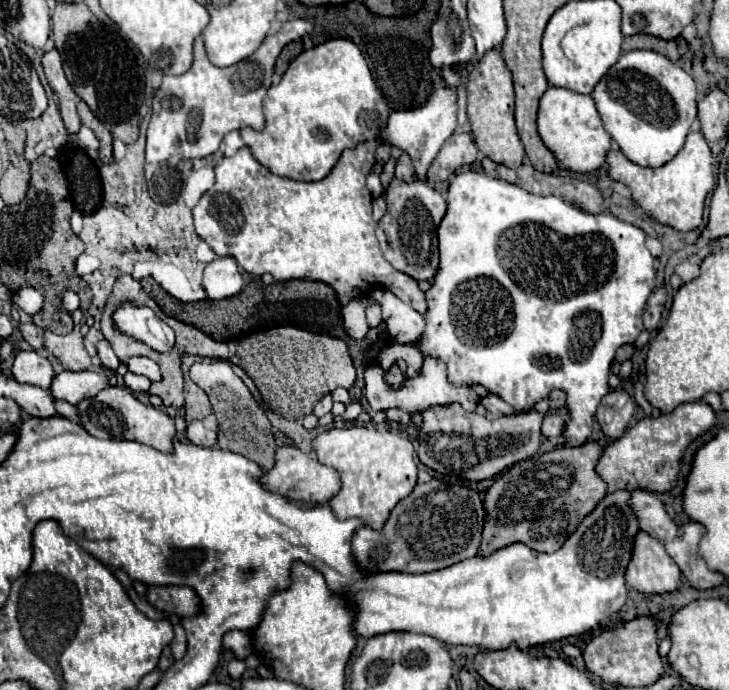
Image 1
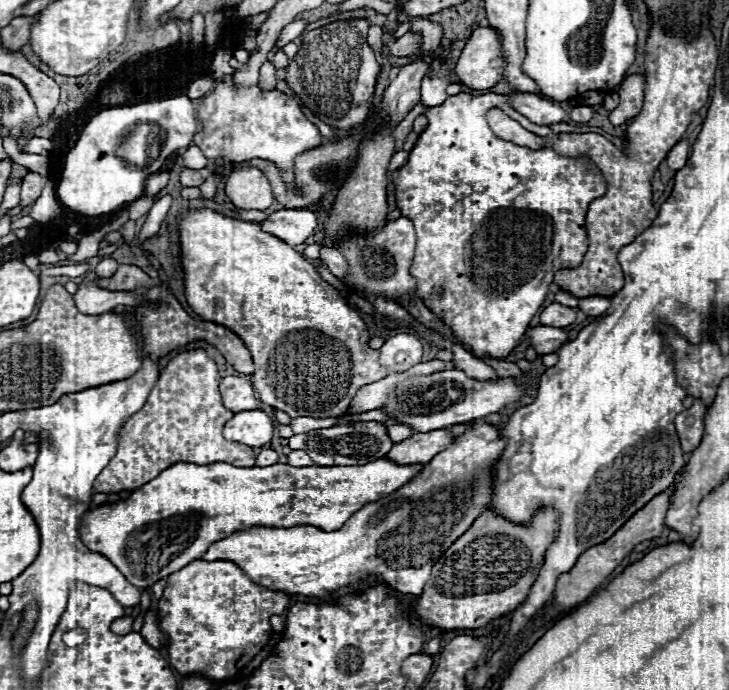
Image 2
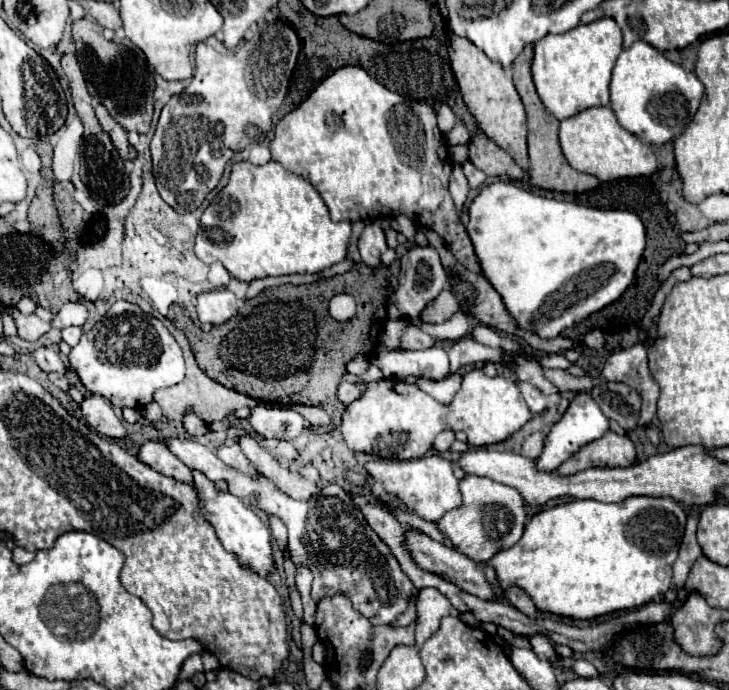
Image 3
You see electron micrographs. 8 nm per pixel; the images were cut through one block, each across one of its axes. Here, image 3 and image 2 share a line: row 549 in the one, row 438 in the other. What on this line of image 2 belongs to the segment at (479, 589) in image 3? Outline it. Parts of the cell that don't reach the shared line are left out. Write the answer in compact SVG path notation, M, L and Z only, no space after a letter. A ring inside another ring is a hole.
M414 432L410 438L394 444L394 448L386 454L394 464L426 464L430 462L438 452L442 452L450 442L454 442L452 436L442 432Z

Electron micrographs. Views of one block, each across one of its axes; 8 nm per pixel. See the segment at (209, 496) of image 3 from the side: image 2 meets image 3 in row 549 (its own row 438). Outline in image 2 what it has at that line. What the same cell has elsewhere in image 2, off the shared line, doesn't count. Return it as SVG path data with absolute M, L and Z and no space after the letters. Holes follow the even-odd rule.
M246 410L232 416L232 420L226 422L222 434L230 442L246 444L250 448L260 448L272 440L274 426L272 418L262 410Z

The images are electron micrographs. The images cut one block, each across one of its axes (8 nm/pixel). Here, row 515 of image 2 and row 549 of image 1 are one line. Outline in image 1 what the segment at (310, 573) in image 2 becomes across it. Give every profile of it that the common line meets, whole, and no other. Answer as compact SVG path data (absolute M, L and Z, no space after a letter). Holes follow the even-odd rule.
M434 478L426 484L416 484L410 496L400 500L396 508L392 510L386 526L382 530L372 530L370 526L362 526L352 540L352 552L356 560L362 564L366 572L410 572L410 574L422 574L422 572L434 572L442 570L446 566L452 566L456 562L468 560L480 552L480 540L482 530L486 522L486 508L484 508L484 496L478 490L472 490L464 484L444 482L440 478Z

